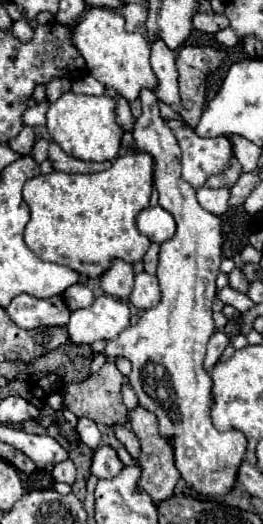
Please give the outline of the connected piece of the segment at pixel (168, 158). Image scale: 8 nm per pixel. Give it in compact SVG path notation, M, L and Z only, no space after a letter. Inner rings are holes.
M144 88L140 92L140 102L142 102L142 116L134 124L134 142L138 150L148 152L154 156L154 186L160 194L160 206L168 210L174 220L176 220L176 234L160 244L160 262L158 262L158 282L162 290L162 300L156 308L150 308L142 314L136 326L126 328L120 332L116 340L110 340L104 348L104 356L126 356L132 362L132 372L130 372L130 382L132 388L138 396L138 404L156 414L160 422L160 436L168 440L174 452L174 464L184 478L184 482L194 488L200 494L206 496L224 496L234 488L234 482L238 478L238 466L244 462L246 454L246 436L240 430L228 430L220 432L214 428L210 420L210 404L212 404L212 380L208 372L202 368L204 352L206 352L206 342L214 334L214 320L212 320L212 300L216 298L216 276L220 272L220 260L222 260L222 226L220 218L208 210L204 210L198 204L196 190L180 178L180 146L178 140L174 138L174 132L170 126L164 122L160 116L158 108L158 98L154 96L152 90Z

